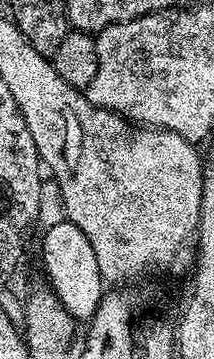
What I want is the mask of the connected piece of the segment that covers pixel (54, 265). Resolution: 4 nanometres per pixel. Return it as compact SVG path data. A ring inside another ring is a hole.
M69 221L54 223L42 239L42 267L46 270L45 282L50 290L58 294L58 300L79 321L89 321L96 313L104 294L104 280L100 265L96 265L96 253L88 245L88 237ZM103 287L103 288L102 288Z

